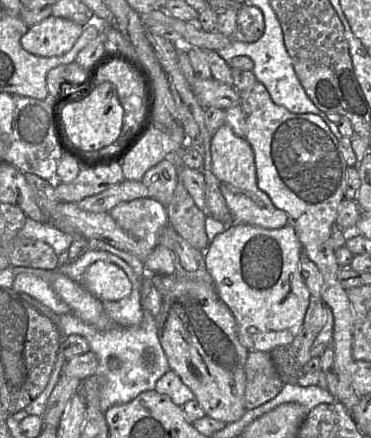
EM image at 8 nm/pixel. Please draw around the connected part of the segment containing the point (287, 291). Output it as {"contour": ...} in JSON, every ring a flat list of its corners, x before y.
{"contour":[[235,222,215,236,204,252,206,268,210,273,219,299,227,305,237,325,238,339,249,351,269,353,275,347,290,345,303,325,309,306,309,291,300,268,302,245,290,225,279,229]]}

